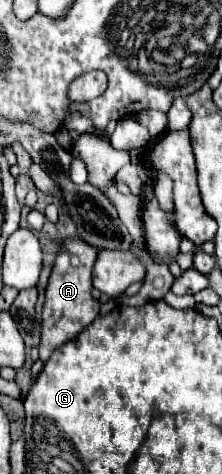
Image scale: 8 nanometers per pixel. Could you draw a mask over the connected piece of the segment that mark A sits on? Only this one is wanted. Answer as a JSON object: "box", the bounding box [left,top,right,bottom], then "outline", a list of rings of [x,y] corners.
{"box":[40,239,100,363],"outline":[[[72,239],[72,249],[68,253],[58,253],[42,309],[42,339],[40,339],[40,359],[46,363],[50,353],[62,343],[74,339],[84,327],[88,327],[100,313],[100,303],[92,297],[92,267],[98,249],[84,243],[82,239]]]}

